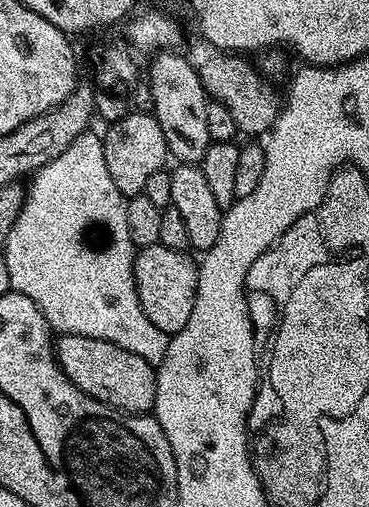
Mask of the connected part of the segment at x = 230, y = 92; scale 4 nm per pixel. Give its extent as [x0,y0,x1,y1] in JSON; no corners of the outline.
[199,54,283,138]

